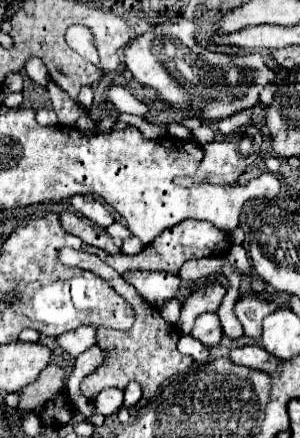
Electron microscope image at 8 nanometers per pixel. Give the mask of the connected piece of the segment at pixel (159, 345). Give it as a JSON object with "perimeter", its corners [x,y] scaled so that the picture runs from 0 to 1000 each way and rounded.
{"perimeter":[[[213,564],[200,571],[193,589],[220,607],[300,616],[300,621],[327,626],[333,635],[347,635],[353,644],[367,644],[373,658],[407,680],[420,680],[433,689],[433,699],[447,703],[447,712],[453,712],[453,735],[420,758],[393,758],[393,753],[367,753],[367,749],[327,749],[320,753],[327,785],[340,795],[360,795],[373,808],[360,813],[360,822],[327,845],[313,845],[300,858],[287,858],[273,868],[267,890],[273,890],[273,900],[293,913],[313,913],[333,900],[333,890],[347,890],[347,886],[373,886],[380,881],[380,886],[413,890],[427,881],[427,872],[440,872],[440,868],[453,868],[473,881],[480,909],[500,913],[513,909],[527,886],[560,872],[567,863],[623,854],[640,845],[647,822],[633,813],[607,813],[587,799],[587,785],[593,785],[593,772],[600,772],[600,753],[567,744],[567,740],[553,740],[547,726],[533,721],[527,703],[513,703],[513,699],[500,703],[500,694],[460,671],[460,662],[440,648],[427,648],[387,616],[373,616],[360,603],[347,603],[347,594],[333,594],[320,580],[293,580],[280,571]]]}

